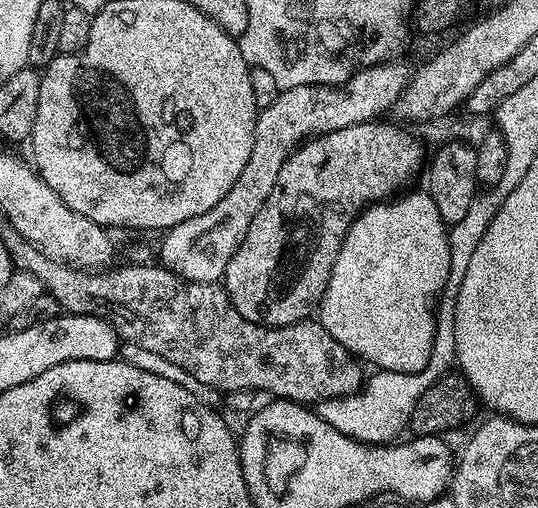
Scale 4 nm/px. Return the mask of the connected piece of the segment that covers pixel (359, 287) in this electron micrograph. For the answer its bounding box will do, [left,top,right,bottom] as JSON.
[317,191,449,372]

